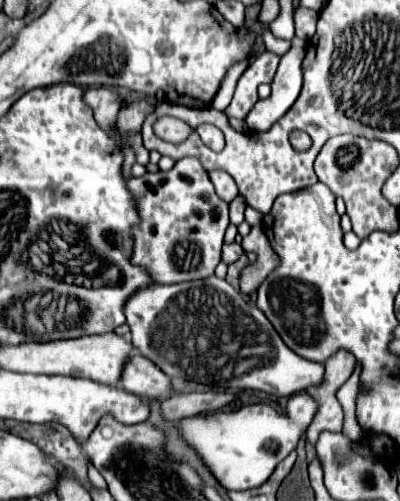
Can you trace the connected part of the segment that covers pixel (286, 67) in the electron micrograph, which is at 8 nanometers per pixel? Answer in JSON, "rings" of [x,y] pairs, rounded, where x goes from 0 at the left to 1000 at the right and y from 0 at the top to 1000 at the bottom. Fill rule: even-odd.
{"rings":[[[750,76],[730,80],[725,100],[700,116],[695,144],[680,160],[680,188],[665,200],[645,200],[615,232],[615,251],[640,263],[680,255],[740,204],[755,176],[755,116],[765,84]]]}

